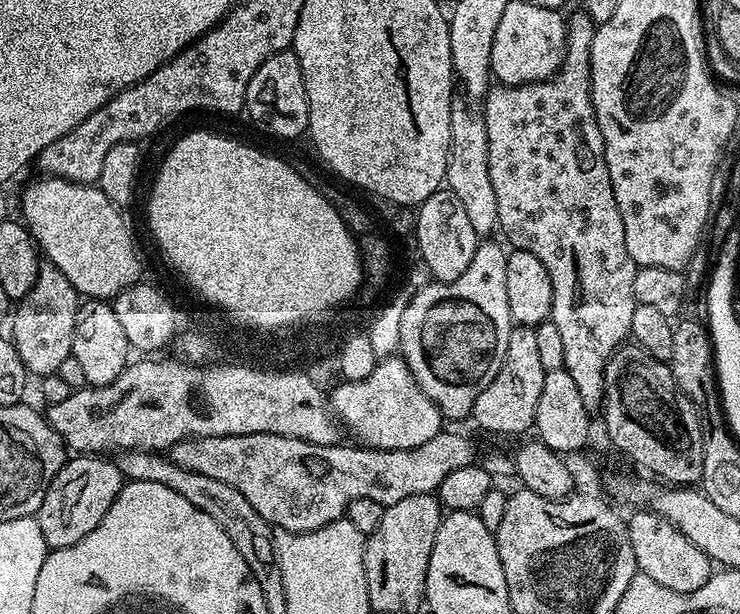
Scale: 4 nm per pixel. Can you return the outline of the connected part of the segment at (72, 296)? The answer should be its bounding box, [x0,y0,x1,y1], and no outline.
[10,263,82,377]

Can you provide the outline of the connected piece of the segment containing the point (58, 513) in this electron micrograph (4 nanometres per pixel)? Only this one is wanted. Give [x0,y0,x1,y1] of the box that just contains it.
[34,454,125,549]

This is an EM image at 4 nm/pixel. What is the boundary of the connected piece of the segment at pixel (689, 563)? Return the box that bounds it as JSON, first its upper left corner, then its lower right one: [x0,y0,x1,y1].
[626,510,712,592]

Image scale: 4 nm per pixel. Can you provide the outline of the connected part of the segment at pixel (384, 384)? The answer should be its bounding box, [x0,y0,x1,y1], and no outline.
[330,354,442,450]

